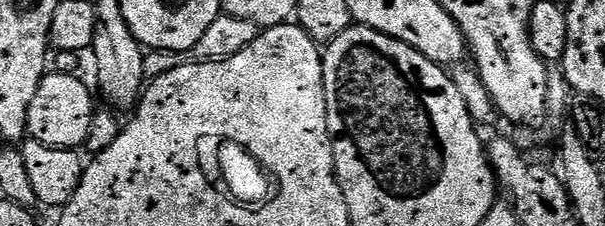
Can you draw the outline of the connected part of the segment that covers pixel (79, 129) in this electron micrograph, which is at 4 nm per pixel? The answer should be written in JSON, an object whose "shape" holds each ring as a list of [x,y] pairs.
{"shape":[[[50,71],[43,77],[40,87],[36,91],[36,99],[32,99],[32,107],[28,107],[26,131],[33,140],[44,143],[48,147],[77,150],[79,147],[85,146],[95,112],[96,106],[94,106],[93,99],[90,98],[90,89],[78,78],[78,75]]]}

